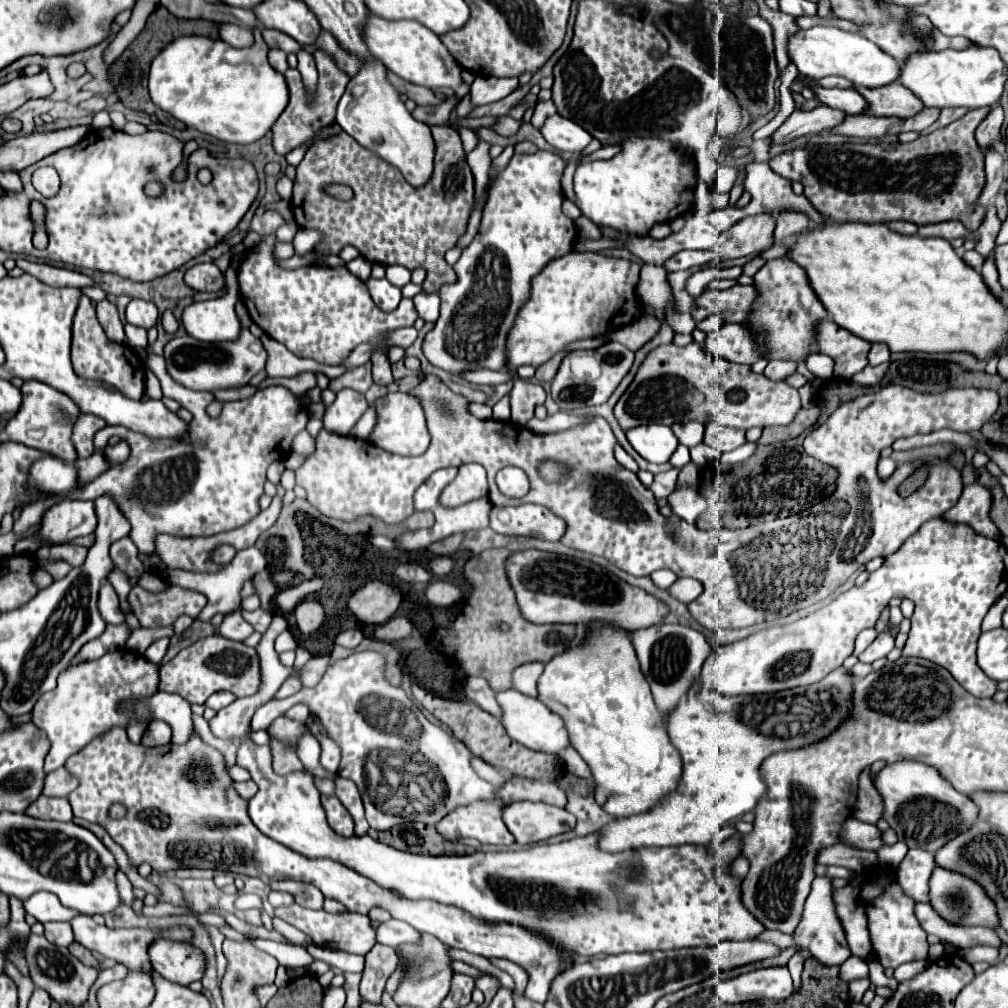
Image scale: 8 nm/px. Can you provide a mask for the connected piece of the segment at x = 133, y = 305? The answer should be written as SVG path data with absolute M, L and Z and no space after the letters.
M132 299L126 307L126 321L130 325L142 327L142 329L150 329L156 325L158 321L158 309L154 303L144 301L144 299Z

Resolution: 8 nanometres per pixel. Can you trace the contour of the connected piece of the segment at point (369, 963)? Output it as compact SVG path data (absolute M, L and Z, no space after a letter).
M376 943L366 955L366 969L362 973L360 995L364 1001L380 1003L380 995L388 977L394 973L398 965L398 955L392 947Z

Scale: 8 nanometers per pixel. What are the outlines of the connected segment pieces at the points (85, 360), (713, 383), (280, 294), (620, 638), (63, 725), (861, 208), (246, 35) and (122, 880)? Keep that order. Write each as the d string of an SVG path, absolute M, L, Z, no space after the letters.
M88 297L80 299L80 305L78 305L76 315L74 315L70 359L72 359L74 373L78 373L78 377L108 383L114 389L118 389L122 395L126 395L128 399L134 399L134 401L142 399L142 395L144 395L144 375L146 375L142 357L134 349L130 349L128 345L114 343L106 337L106 333L102 331L100 323L96 319L96 309L90 303Z
M670 343L654 349L614 407L614 415L624 431L648 423L672 425L686 421L716 421L738 429L764 429L772 425L790 425L798 411L800 395L794 387L770 381L768 377L754 373L748 365L714 361L706 357L700 343L690 343L688 347Z
M270 235L270 237L264 237L258 247L246 251L246 261L242 263L242 267L238 271L238 283L240 283L242 301L248 307L252 321L266 335L284 343L294 355L308 357L308 359L314 359L314 361L324 363L324 365L340 365L354 351L354 347L358 347L360 343L368 343L368 341L372 343L380 335L384 335L392 329L412 327L414 321L418 319L418 313L414 309L412 299L406 299L406 297L400 301L396 311L392 311L392 313L380 311L374 305L364 281L354 277L346 267L308 265L308 267L294 269L294 271L280 269L276 265L276 259L272 257L272 245L274 243L276 243L276 237Z
M594 621L584 627L582 641L546 663L538 679L536 699L562 717L572 747L590 765L598 787L612 789L614 797L602 809L614 817L638 815L676 789L682 759L668 739L666 721L658 713L650 685L640 671L630 633L608 621Z
M120 649L106 653L96 661L84 661L72 667L66 667L58 677L58 687L50 693L44 693L32 709L32 723L46 731L52 747L46 755L44 771L50 773L64 765L70 753L82 749L90 739L106 733L114 725L126 727L134 717L132 709L126 709L126 703L140 701L158 691L158 665L146 661L146 657Z
M972 109L962 119L930 133L920 135L912 143L844 143L844 145L808 145L792 151L784 151L768 161L770 169L784 179L804 185L804 195L818 209L822 217L836 223L864 221L864 223L890 223L912 221L916 225L932 225L950 219L958 219L968 231L982 225L986 209L978 205L978 197L986 185L984 151L974 139L974 129L986 117L988 109Z
M222 25L220 27L220 37L222 41L234 45L234 47L248 47L254 45L254 37L248 29L236 27L236 25Z
M118 871L118 873L116 873L116 881L118 881L118 891L120 891L122 903L130 907L130 903L134 901L134 893L132 893L132 885L130 885L126 873L124 873L124 871Z

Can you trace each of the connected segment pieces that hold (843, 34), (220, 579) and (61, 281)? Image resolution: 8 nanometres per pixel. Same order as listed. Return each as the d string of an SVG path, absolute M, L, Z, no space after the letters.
M810 27L806 31L800 29L788 39L786 51L798 73L810 79L840 75L850 79L854 87L880 87L896 81L900 73L898 61L884 53L878 45L874 45L860 33L842 31L836 27Z
M248 547L244 551L238 551L236 557L234 557L234 561L230 561L230 565L226 565L218 573L190 573L190 571L172 571L172 569L166 569L164 571L164 579L168 583L172 583L172 585L204 593L208 597L208 605L200 611L200 615L196 617L196 621L210 621L216 613L230 613L234 609L240 609L240 589L242 589L242 583L250 581L264 567L266 567L264 555L256 547Z
M18 259L16 265L24 271L24 273L30 273L32 277L36 277L38 281L50 285L50 287L78 287L78 289L84 289L84 287L92 287L94 281L78 271L70 271L70 269L64 269L64 267L52 267L52 265L46 265L46 263L32 263L32 261L26 261L26 259Z

